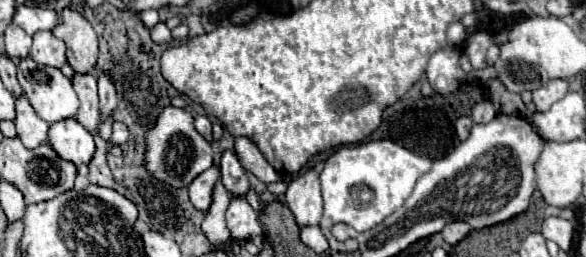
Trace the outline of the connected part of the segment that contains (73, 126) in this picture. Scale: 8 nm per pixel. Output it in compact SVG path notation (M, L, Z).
M75 118L61 120L49 128L49 144L63 158L75 166L89 164L95 154L95 142L87 128L83 128Z

